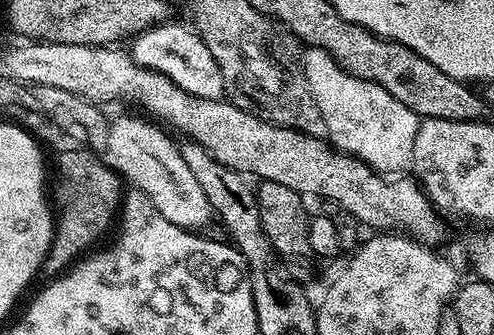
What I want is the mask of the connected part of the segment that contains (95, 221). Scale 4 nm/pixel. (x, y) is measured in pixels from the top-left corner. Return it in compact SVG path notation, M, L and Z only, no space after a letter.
M81 147L66 149L59 155L58 178L52 181L52 205L56 210L54 238L41 268L43 274L47 273L47 278L53 279L67 272L79 258L89 254L99 244L97 241L119 216L123 194L123 178L97 152Z

